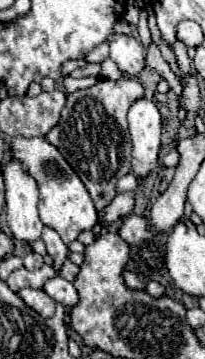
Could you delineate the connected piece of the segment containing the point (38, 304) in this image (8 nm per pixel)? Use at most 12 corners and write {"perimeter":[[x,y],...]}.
{"perimeter":[[20,289],[24,303],[42,317],[54,315],[54,301],[42,289]]}

